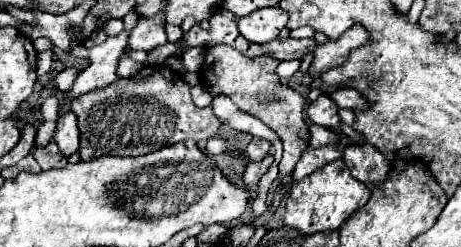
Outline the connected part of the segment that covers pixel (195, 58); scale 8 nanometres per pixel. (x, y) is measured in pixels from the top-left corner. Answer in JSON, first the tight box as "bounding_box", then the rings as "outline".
{"bounding_box":[184,46,202,72],"outline":[[[196,46],[196,48],[190,48],[184,52],[184,64],[190,66],[190,72],[198,72],[198,68],[202,66],[202,48]]]}

